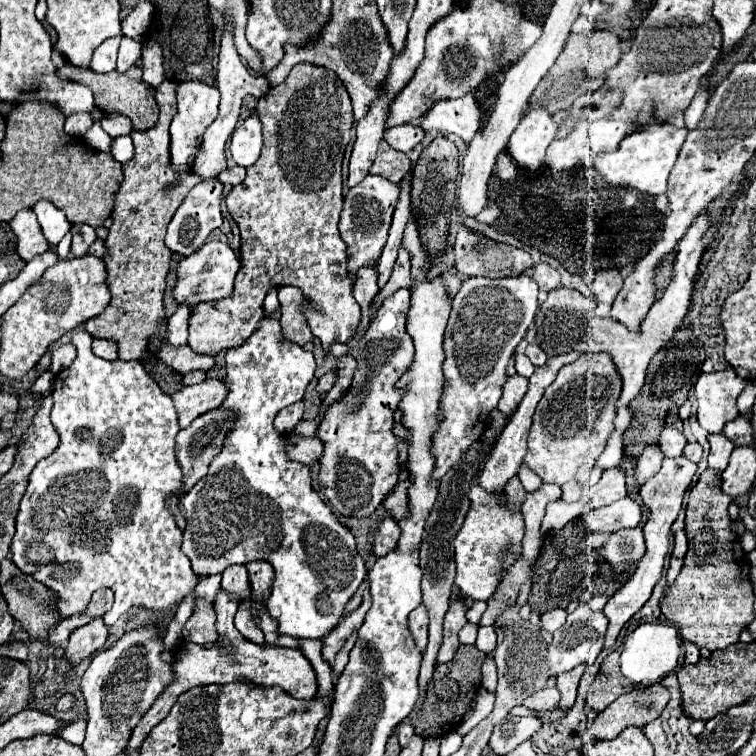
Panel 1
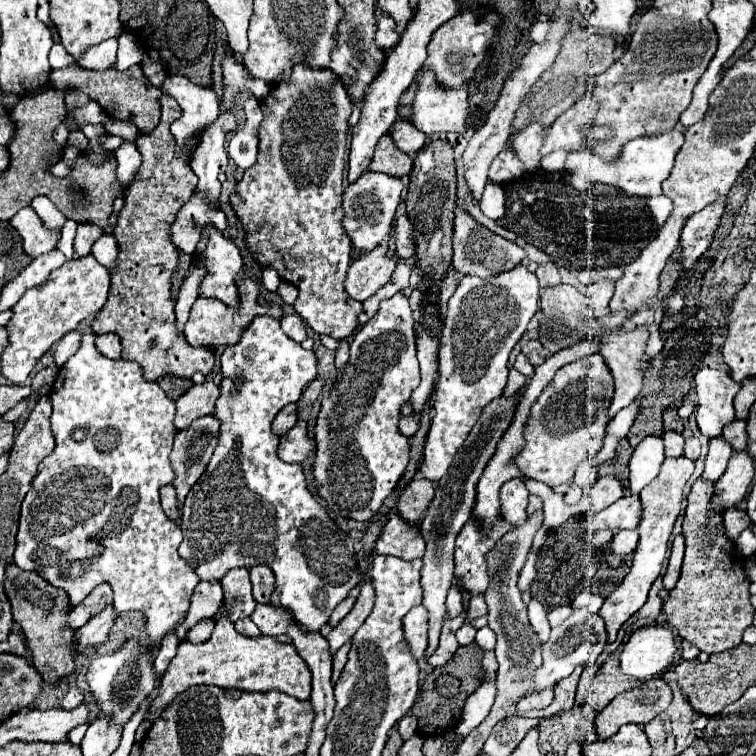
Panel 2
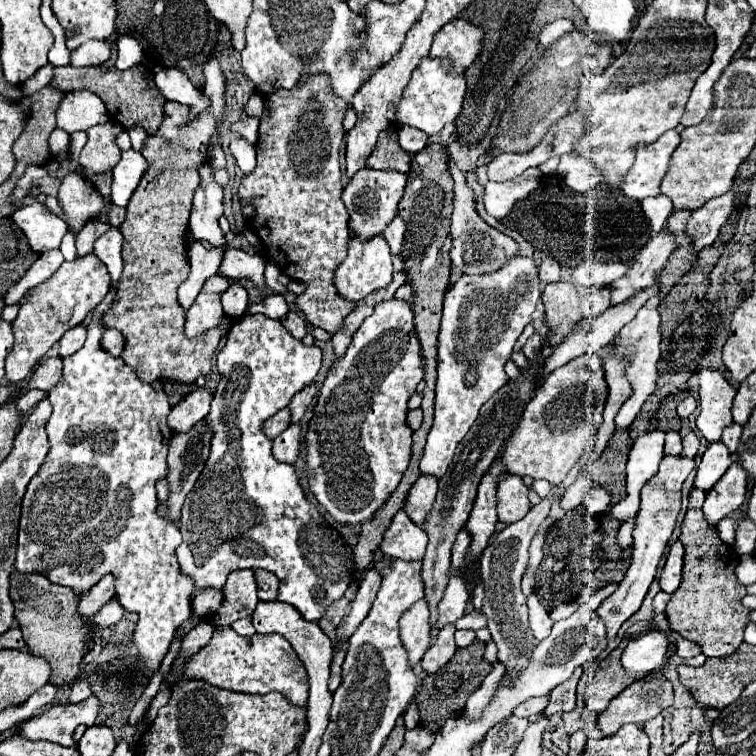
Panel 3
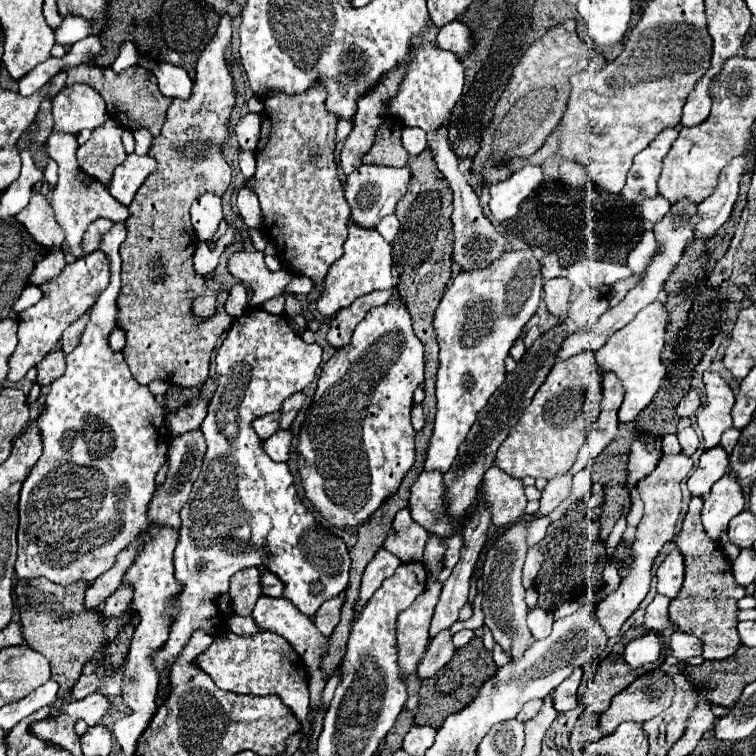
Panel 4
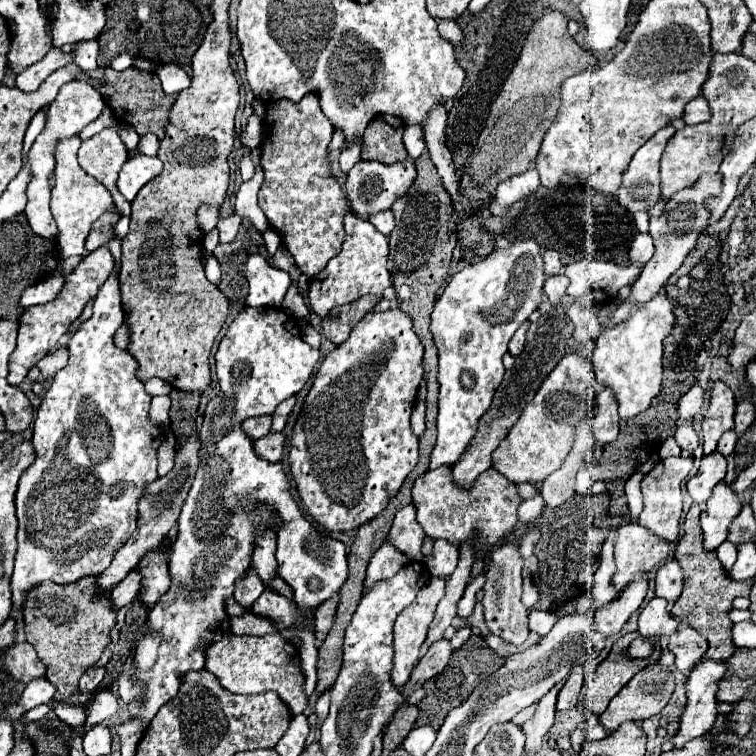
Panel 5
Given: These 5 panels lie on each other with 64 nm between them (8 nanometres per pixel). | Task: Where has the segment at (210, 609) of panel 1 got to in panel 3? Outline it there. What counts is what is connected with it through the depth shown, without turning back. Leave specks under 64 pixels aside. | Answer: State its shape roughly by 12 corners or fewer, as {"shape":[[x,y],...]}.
{"shape":[[204,620],[184,637],[178,656],[195,654],[210,642],[214,623]]}

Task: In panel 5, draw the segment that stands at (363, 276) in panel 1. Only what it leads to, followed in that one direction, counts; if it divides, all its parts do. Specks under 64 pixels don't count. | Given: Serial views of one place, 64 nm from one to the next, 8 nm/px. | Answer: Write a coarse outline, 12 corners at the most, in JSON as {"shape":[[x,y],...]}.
{"shape":[[352,212],[336,258],[310,284],[312,312],[390,284],[388,238]]}

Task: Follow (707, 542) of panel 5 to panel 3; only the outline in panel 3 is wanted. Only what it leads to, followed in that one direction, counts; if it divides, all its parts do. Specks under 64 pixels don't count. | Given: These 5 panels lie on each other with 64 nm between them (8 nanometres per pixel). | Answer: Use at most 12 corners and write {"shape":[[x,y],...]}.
{"shape":[[732,462],[704,502],[716,526],[746,500],[748,472]]}

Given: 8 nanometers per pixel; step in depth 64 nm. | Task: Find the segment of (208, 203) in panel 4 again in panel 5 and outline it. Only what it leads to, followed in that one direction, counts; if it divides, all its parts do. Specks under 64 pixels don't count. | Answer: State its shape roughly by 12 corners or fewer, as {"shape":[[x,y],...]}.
{"shape":[[200,206],[198,228],[214,230],[220,220],[218,206]]}

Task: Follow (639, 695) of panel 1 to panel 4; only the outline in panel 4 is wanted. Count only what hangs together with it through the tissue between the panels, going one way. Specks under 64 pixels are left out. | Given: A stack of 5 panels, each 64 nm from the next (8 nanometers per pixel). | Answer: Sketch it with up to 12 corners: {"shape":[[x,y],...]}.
{"shape":[[660,668],[636,678],[600,714],[612,734],[672,704],[672,678]]}

